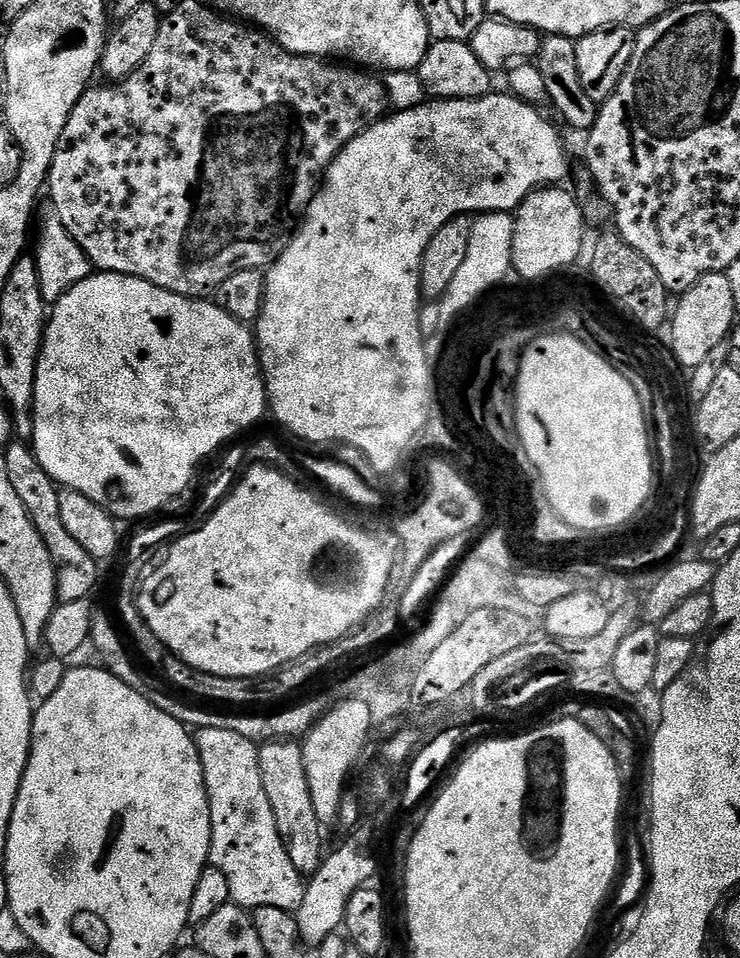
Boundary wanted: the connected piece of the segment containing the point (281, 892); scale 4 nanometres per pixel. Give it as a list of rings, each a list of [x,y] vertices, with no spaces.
[[[214,728],[199,729],[194,739],[210,802],[212,833],[208,863],[222,870],[230,885],[231,903],[249,910],[278,906],[278,910],[295,913],[306,884],[302,873],[290,862],[290,854],[286,854],[286,846],[278,834],[274,806],[270,806],[266,785],[262,783],[262,766],[258,766],[257,741],[233,730]]]

